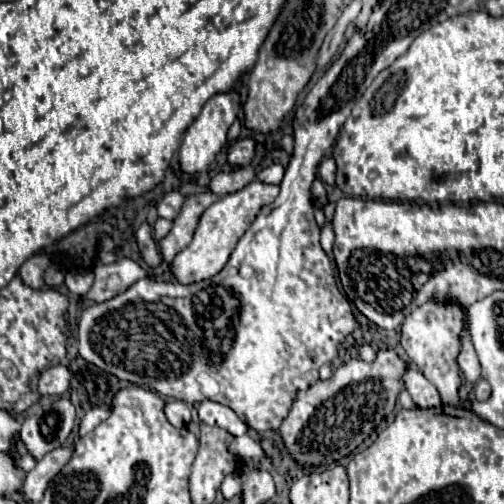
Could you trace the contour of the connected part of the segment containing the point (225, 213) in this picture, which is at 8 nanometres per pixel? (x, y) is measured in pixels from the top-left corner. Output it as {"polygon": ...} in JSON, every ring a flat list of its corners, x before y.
{"polygon":[[254,180,246,188,232,192,232,194,226,194,224,198,220,198,218,202,208,206,204,210,204,214,200,216,200,222,198,222,198,228,196,228,192,242,182,252,178,252,172,260,172,264,168,266,170,272,174,274,174,282,194,284,194,282,202,282,202,280,216,276,226,266,226,262,228,262,234,246,238,244,238,240,244,236,244,232,254,222,258,210,264,204,272,204,276,200,278,192,280,192,278,186]]}

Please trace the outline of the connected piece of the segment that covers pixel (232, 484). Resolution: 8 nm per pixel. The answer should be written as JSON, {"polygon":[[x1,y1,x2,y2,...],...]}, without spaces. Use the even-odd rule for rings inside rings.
{"polygon":[[230,474,230,476,226,476,226,480,222,482,222,488,224,488,224,498,232,498,232,496,236,496,236,494,242,490,240,476,238,476,238,474]]}

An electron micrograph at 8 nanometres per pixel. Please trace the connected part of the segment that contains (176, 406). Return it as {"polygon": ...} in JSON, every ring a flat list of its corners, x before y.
{"polygon":[[166,400,164,412,166,412,168,422,176,428,184,428,190,422,190,408,182,400]]}

